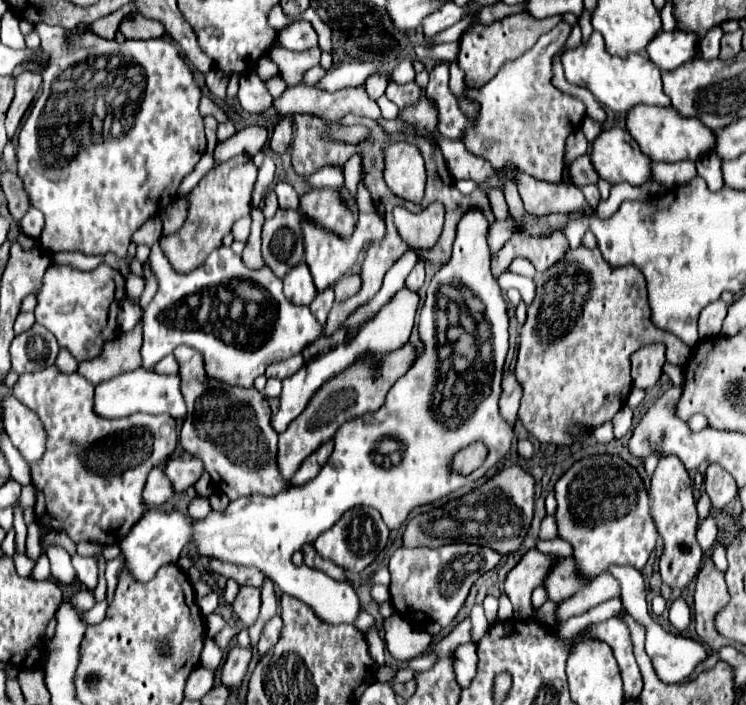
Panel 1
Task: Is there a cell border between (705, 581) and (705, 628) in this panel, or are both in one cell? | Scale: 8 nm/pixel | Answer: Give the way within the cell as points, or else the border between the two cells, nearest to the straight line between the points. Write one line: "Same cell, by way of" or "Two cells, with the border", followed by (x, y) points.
Same cell, by way of (705, 606)

